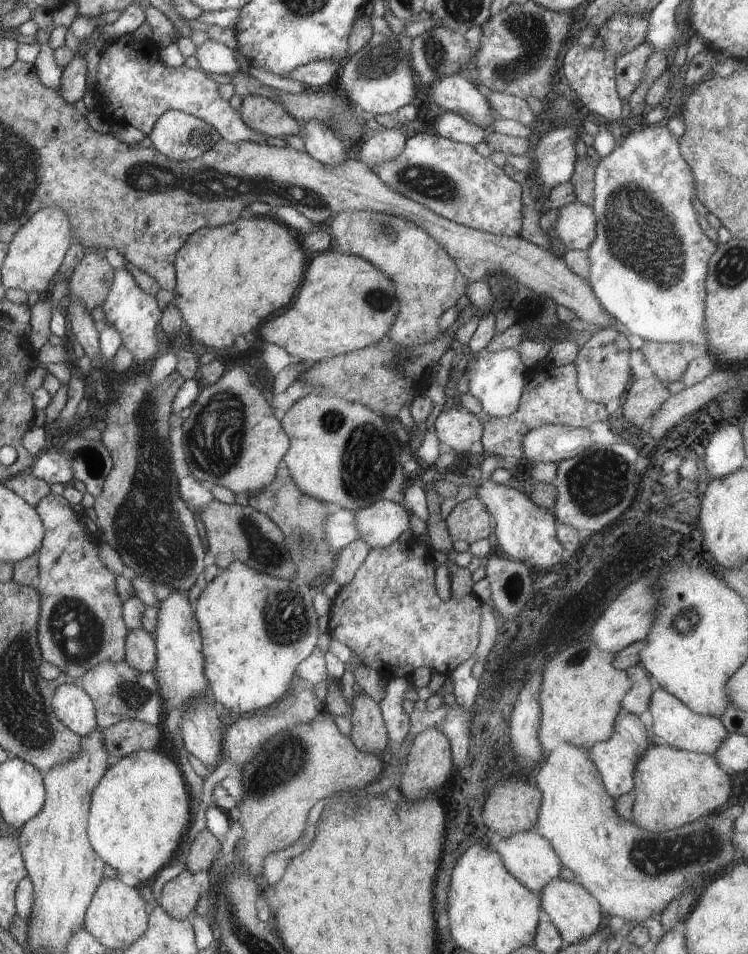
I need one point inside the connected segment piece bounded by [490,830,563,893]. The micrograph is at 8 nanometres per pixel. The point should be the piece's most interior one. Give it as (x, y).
(529, 856)

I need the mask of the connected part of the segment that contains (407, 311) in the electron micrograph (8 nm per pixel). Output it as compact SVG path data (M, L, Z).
M342 211L330 222L330 233L336 239L340 251L346 255L362 257L379 268L395 284L396 296L400 303L399 313L394 319L386 340L403 347L421 346L433 341L442 332L440 315L451 306L457 304L460 296L465 294L467 278L456 268L454 259L422 228L407 220L379 213L376 211Z

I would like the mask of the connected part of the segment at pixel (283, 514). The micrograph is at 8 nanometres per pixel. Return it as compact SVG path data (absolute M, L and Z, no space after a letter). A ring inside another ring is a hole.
M286 467L280 468L271 485L262 491L249 494L248 500L252 508L266 513L284 532L286 544L288 548L292 548L292 556L296 556L296 568L304 572L304 576L298 574L296 578L302 578L306 583L315 579L325 583L330 581L338 552L330 551L325 541L325 525L331 513L324 501L303 493Z

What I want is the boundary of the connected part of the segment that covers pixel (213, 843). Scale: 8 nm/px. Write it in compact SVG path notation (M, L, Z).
M203 829L189 846L187 869L192 874L211 870L215 858L220 858L221 842L208 830Z

